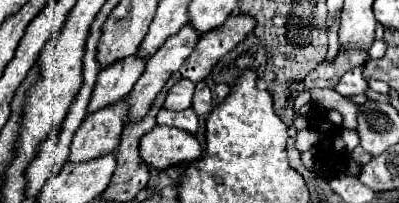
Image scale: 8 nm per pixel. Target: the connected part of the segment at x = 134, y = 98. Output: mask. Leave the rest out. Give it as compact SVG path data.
M187 24L177 36L165 40L165 44L147 60L141 78L127 96L127 122L139 122L149 112L149 106L153 104L159 90L165 86L169 76L181 68L197 42L197 32L193 32L193 28Z

